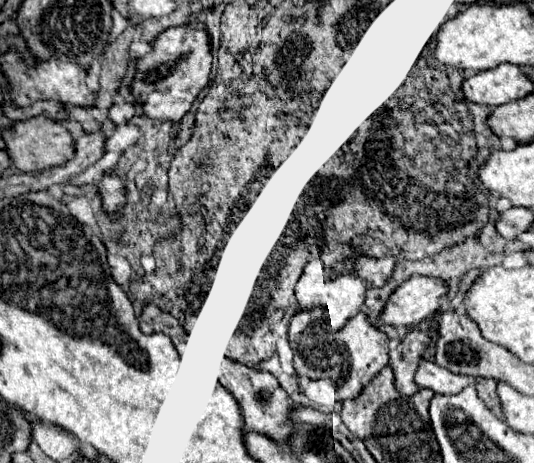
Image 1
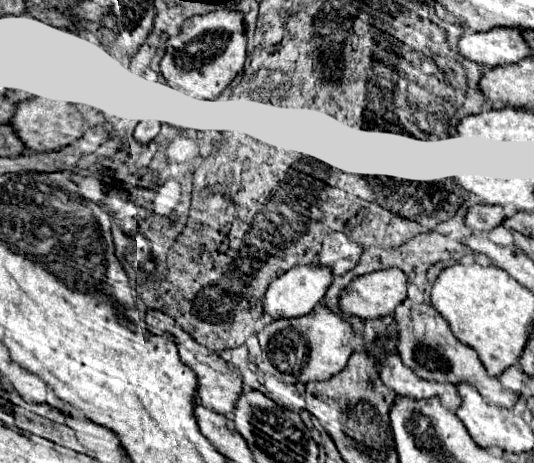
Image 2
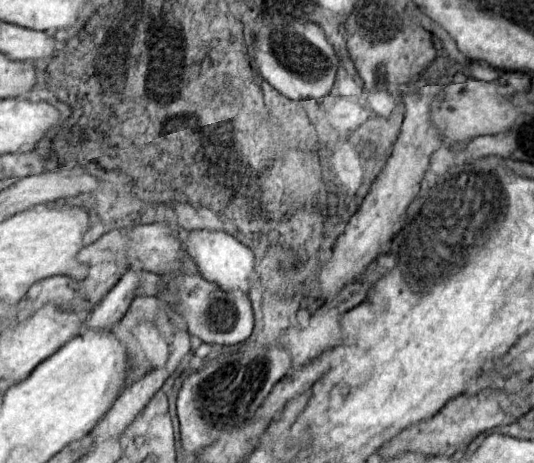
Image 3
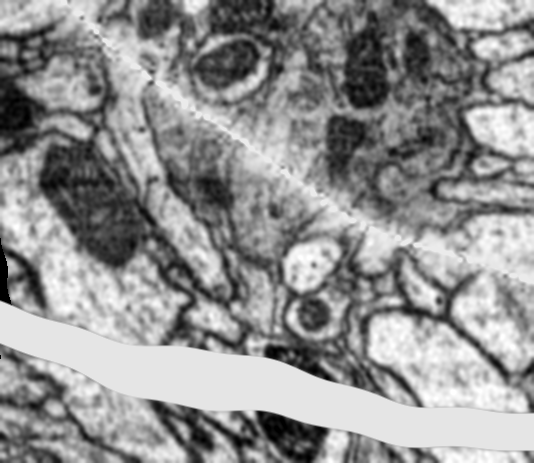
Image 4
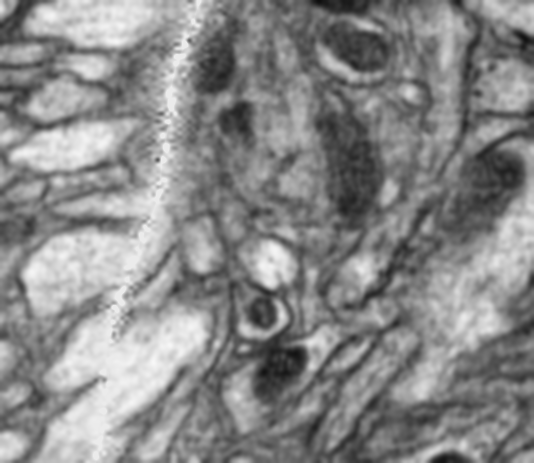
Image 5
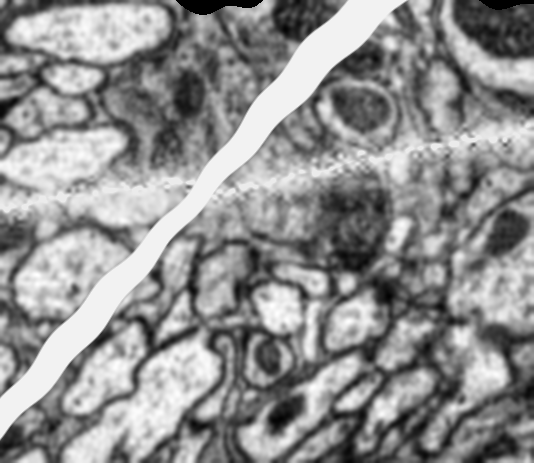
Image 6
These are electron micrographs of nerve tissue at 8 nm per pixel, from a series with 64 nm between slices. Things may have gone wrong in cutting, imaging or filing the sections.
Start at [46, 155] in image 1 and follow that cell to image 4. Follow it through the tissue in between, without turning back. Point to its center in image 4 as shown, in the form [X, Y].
[74, 84]

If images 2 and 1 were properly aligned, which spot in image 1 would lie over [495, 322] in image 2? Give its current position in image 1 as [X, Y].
[522, 316]

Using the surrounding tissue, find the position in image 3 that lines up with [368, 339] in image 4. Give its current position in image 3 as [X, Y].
[169, 340]

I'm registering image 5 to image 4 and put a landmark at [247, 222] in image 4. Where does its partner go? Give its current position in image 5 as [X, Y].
[323, 222]

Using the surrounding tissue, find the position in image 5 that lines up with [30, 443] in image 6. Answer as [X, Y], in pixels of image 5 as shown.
[19, 416]

